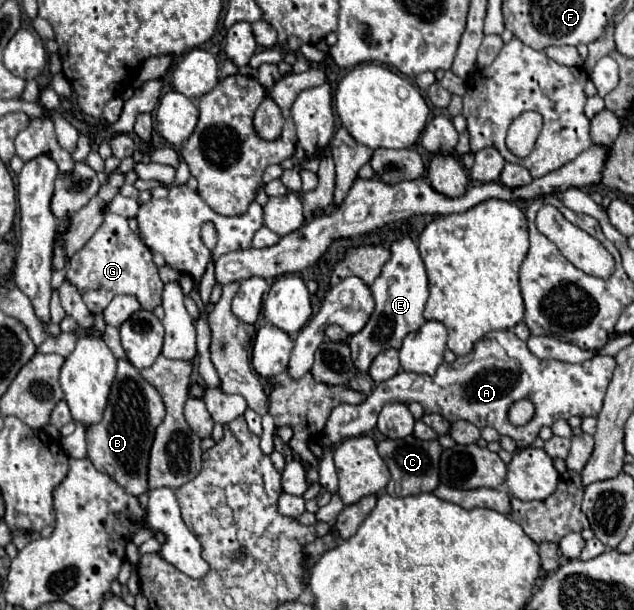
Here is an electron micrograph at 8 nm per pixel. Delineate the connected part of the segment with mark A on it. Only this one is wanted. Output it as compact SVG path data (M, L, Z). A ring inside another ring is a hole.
M492 331L488 339L498 341L506 351L508 359L458 359L454 365L442 363L436 375L418 375L408 371L398 371L388 381L376 385L376 389L360 405L338 405L324 427L324 445L338 445L340 439L350 439L368 433L376 427L378 411L388 403L420 403L426 413L438 413L446 421L456 423L460 419L474 423L478 429L494 427L500 435L512 437L520 449L528 447L536 437L540 427L552 425L558 419L578 417L596 417L604 403L606 387L612 379L616 361L614 357L594 357L586 363L562 363L554 359L534 357L526 343L520 341L512 331ZM528 399L534 405L534 417L522 427L514 427L508 421L508 409L516 403Z

